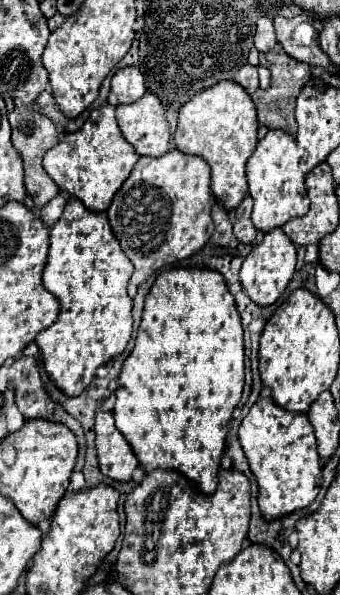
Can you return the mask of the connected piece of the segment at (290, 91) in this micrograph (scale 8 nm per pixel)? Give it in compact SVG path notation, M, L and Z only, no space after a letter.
M275 47L269 53L259 53L259 65L267 67L271 71L271 85L269 89L259 88L253 93L253 101L257 107L257 121L259 125L267 125L269 129L283 129L291 135L295 135L297 127L295 127L295 99L299 95L299 91L311 81L311 69L305 63L299 63L295 59L291 59L283 47Z

